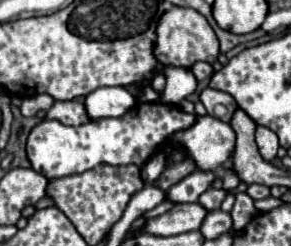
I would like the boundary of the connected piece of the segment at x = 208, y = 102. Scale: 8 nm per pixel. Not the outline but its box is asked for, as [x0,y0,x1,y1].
[201,89,237,123]

